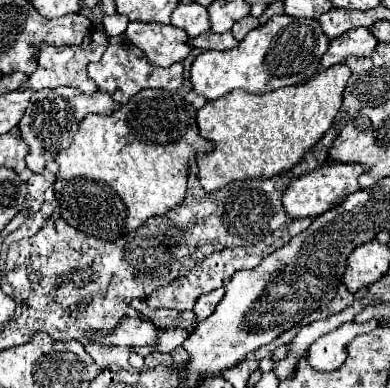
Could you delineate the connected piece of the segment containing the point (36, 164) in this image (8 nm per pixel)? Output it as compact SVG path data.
M58 87L58 89L44 89L44 91L36 91L30 99L28 111L24 113L22 121L20 121L20 133L24 135L30 151L26 155L26 165L28 169L32 169L34 173L42 173L44 165L48 161L52 161L56 157L56 153L64 147L68 147L68 143L72 141L72 137L76 135L76 127L80 123L80 119L84 119L88 113L112 113L116 107L114 99L110 95L104 95L100 91L92 93L92 95L84 95L80 91L76 91L74 87Z

